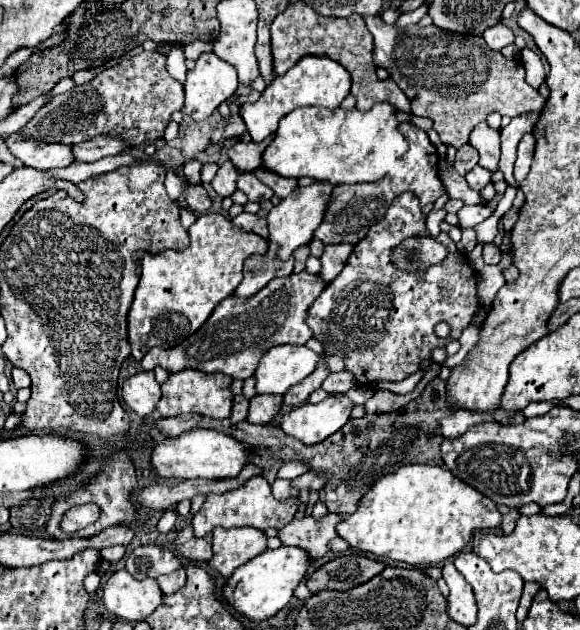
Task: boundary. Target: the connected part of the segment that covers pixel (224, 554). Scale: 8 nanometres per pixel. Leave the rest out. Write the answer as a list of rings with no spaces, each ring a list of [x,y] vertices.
[[[216,528],[214,532],[214,558],[210,566],[222,576],[230,578],[232,572],[266,550],[266,534],[256,528]]]

